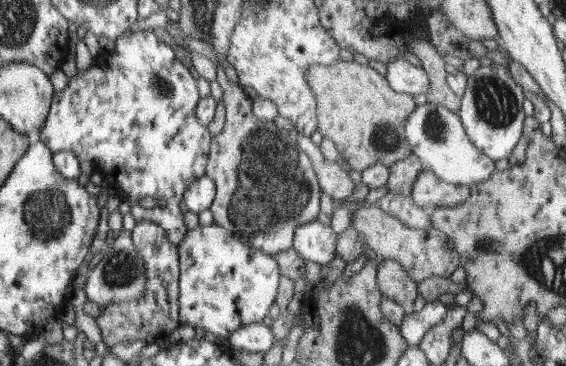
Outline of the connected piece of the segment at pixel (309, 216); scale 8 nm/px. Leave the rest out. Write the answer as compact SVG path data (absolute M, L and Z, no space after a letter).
M186 35L186 44L214 62L217 70L218 82L224 90L225 125L222 131L214 136L213 146L210 147L209 166L205 168L205 175L216 185L216 196L210 206L214 216L214 223L229 229L238 238L244 238L249 244L262 248L269 255L276 255L282 250L293 247L294 235L302 224L318 221L322 216L322 192L318 176L314 172L308 155L299 147L294 130L279 128L278 124L267 120L258 120L253 113L252 100L248 98L243 86L230 81L224 74L224 67L218 58L211 42Z

